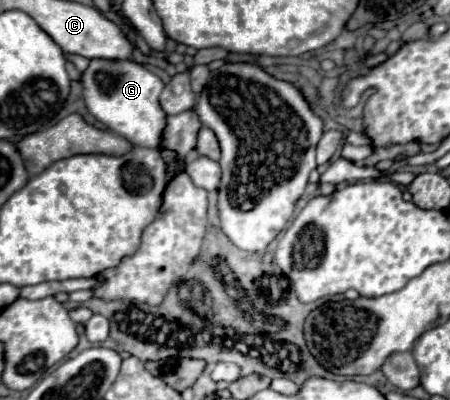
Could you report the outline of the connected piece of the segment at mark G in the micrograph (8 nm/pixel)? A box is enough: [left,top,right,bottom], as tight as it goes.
[81,59,167,151]

